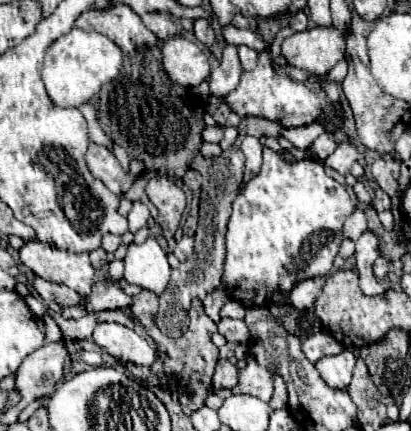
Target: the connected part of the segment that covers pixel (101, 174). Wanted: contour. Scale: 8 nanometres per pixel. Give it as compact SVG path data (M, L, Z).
M90 142L90 146L88 146L86 162L88 162L88 168L90 168L92 176L102 180L118 196L122 196L130 188L130 184L136 180L136 176L144 170L142 162L132 160L130 162L130 174L126 174L120 168L120 164L114 158L114 154L108 148L98 146L94 142Z

